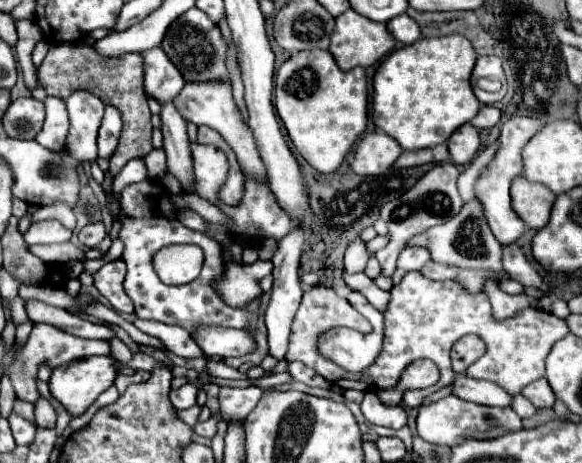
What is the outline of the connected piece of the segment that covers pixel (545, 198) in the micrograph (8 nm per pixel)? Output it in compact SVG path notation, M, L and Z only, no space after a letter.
M515 177L511 183L511 207L531 229L545 227L553 201L555 195L547 187L529 183L525 177Z

